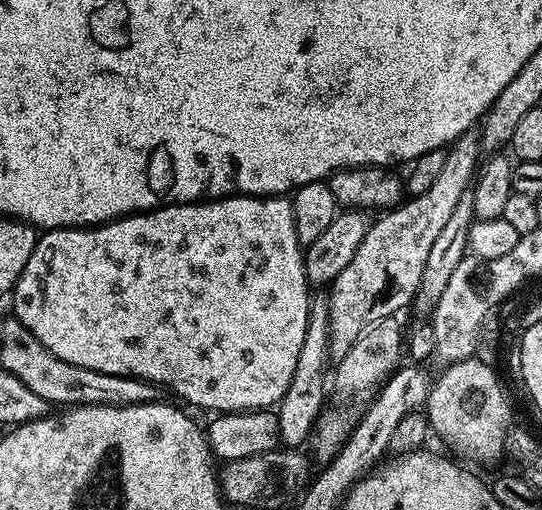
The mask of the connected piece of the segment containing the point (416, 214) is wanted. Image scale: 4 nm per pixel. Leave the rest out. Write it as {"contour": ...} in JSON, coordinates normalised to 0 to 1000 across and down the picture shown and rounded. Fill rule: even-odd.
{"contour":[[[871,253],[858,261],[852,261],[839,278],[834,278],[830,288],[823,294],[823,308],[819,325],[814,327],[814,337],[806,343],[806,353],[801,357],[790,375],[780,376],[773,384],[753,388],[747,396],[732,402],[727,410],[716,412],[710,420],[705,420],[701,431],[690,431],[685,439],[685,449],[675,457],[673,469],[666,473],[666,482],[661,484],[659,494],[651,500],[649,514],[644,516],[644,522],[637,524],[635,531],[629,531],[629,539],[622,543],[618,551],[613,553],[605,582],[609,586],[609,698],[613,710],[625,710],[640,696],[640,692],[648,686],[648,680],[655,676],[655,669],[662,665],[662,661],[679,647],[679,643],[686,641],[694,629],[708,627],[714,622],[731,620],[738,616],[738,608],[753,602],[764,592],[764,584],[769,569],[773,567],[777,539],[782,537],[784,531],[784,514],[792,508],[793,486],[799,484],[801,471],[806,469],[806,463],[814,461],[814,451],[825,437],[828,437],[828,427],[836,422],[836,408],[843,406],[843,398],[849,396],[851,382],[854,378],[863,376],[875,347],[878,345],[884,318],[880,320],[884,308],[887,310],[887,290],[889,290],[889,275],[887,265],[882,255]]]}

